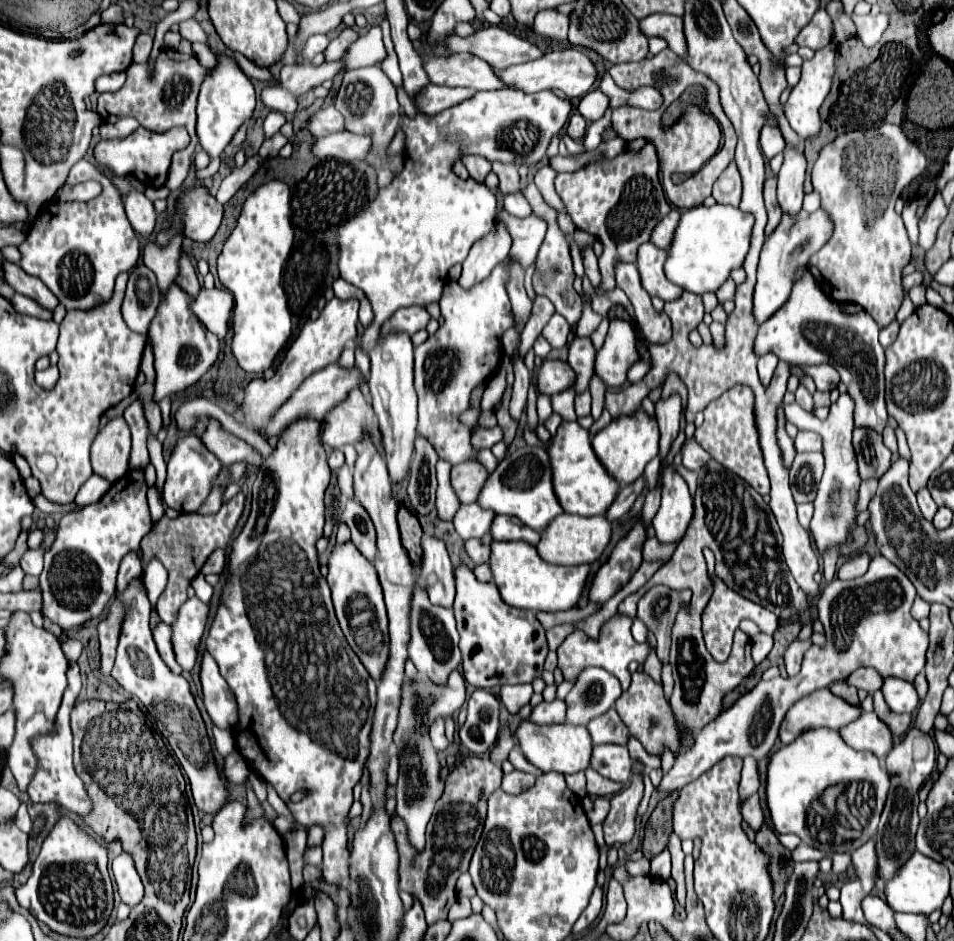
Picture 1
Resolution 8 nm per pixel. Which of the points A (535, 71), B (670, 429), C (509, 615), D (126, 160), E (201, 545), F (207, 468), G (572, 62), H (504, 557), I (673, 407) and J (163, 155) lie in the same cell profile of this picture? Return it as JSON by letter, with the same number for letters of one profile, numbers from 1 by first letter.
{"A":1,"B":2,"C":3,"D":4,"E":5,"F":6,"G":1,"H":7,"I":2,"J":4}

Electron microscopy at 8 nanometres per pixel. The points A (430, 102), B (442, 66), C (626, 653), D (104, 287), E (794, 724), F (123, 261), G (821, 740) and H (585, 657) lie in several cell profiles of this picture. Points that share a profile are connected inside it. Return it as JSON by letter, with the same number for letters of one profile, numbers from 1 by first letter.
{"A":1,"B":2,"C":3,"D":4,"E":5,"F":4,"G":6,"H":3}

